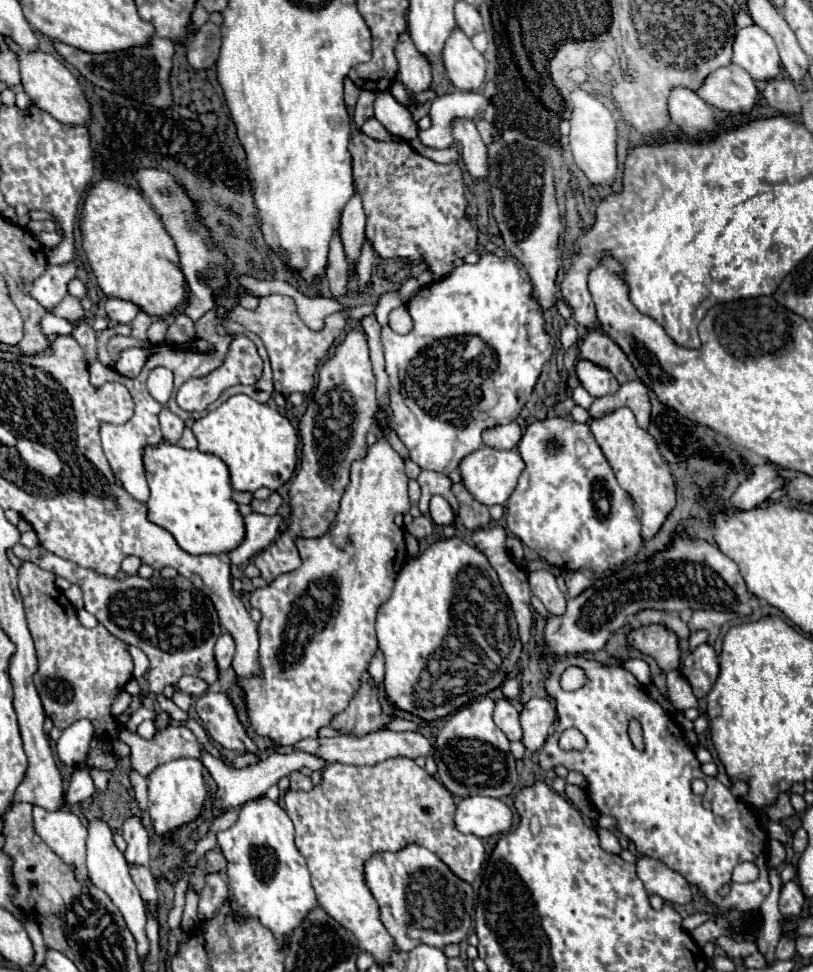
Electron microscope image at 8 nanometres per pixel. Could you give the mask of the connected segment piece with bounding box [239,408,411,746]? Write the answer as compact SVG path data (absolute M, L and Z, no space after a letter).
M387 408L377 410L373 430L377 442L367 448L367 454L363 458L353 460L349 484L331 528L319 538L295 538L303 564L293 572L277 576L271 584L267 584L265 588L257 588L251 594L251 606L263 614L259 622L259 658L263 676L257 680L239 680L239 686L243 688L247 698L247 710L253 730L259 736L273 740L275 744L287 746L295 744L301 738L315 738L321 726L327 726L337 712L347 708L349 700L361 684L361 672L367 670L373 658L377 646L377 610L389 600L395 576L407 560L403 530L395 526L393 518L411 508L405 464L389 444L391 420L393 416Z

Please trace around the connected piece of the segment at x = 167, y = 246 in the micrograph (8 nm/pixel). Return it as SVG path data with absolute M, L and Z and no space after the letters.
M117 180L95 182L83 204L81 234L87 262L105 296L129 300L149 316L167 316L185 300L175 242L139 190Z

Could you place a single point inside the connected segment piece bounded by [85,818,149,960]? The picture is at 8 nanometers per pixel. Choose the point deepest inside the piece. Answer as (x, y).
(107, 869)

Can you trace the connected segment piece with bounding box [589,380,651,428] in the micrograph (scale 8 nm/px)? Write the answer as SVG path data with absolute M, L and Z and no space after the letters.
M627 382L621 384L617 392L595 398L595 402L589 408L591 416L603 416L605 412L617 410L621 406L627 406L633 410L633 414L637 416L637 424L641 428L649 426L651 420L651 402L649 402L649 390L643 382Z

